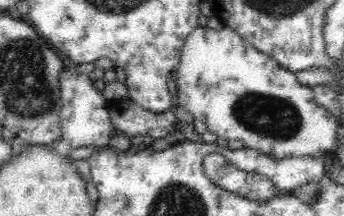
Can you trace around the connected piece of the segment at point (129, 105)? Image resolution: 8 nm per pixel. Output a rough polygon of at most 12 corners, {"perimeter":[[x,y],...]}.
{"perimeter":[[131,99],[109,102],[117,129],[134,136],[169,137],[173,109],[155,113]]}

